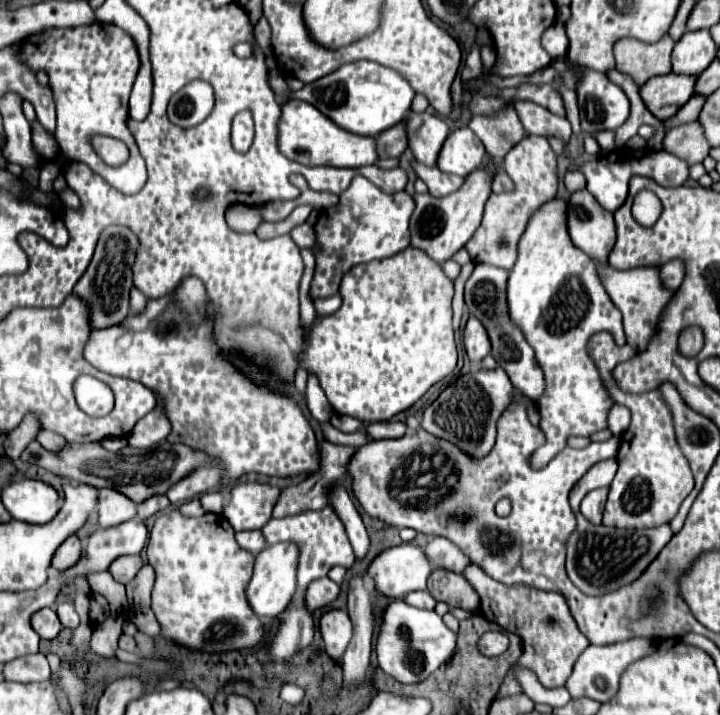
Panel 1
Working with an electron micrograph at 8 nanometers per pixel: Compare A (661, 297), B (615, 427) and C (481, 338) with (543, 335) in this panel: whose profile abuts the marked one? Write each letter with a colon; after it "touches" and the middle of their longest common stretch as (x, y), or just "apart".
A: touches (615, 305)
B: touches (607, 416)
C: apart

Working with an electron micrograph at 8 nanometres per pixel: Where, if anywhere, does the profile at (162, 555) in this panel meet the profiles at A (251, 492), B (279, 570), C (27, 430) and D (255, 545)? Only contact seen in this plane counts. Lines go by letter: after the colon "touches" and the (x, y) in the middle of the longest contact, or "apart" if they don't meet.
A: touches (228, 522)
B: touches (245, 593)
C: apart
D: touches (241, 546)

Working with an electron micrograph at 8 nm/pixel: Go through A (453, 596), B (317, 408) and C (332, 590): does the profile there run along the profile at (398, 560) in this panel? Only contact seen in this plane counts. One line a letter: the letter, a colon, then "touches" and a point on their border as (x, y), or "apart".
A: touches (428, 579)
B: apart
C: apart

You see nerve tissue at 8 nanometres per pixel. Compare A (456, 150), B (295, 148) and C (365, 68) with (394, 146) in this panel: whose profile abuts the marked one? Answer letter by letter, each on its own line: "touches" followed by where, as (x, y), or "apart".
A: apart
B: touches (377, 147)
C: touches (390, 127)

